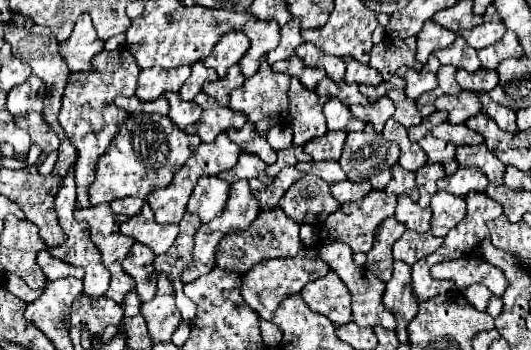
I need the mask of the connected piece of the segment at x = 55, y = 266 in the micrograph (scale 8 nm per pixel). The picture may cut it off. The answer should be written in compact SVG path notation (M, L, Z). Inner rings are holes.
M46 249L40 251L40 255L38 255L38 265L40 265L40 269L44 271L44 275L46 275L48 281L56 281L56 279L60 279L60 277L76 277L76 279L82 279L82 277L84 277L84 271L82 271L80 267L72 267L72 265L62 263L60 259L52 257Z

